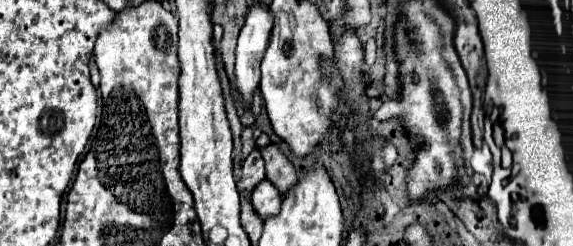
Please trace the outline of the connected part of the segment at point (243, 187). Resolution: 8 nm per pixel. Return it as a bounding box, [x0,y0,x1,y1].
[238,151,266,197]

